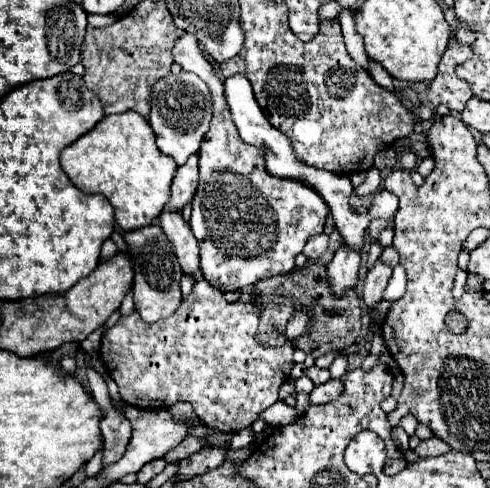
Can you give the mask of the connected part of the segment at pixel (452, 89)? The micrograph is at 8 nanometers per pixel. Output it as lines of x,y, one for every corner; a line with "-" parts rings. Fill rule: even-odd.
451,42
447,52
439,62
439,72
435,80
429,82
427,98
431,104
447,104
449,108
465,108
467,100
473,96
465,80
455,74
455,66
471,58
471,48
467,44

